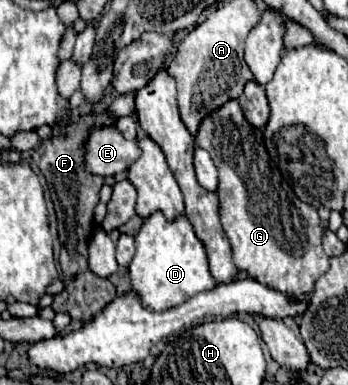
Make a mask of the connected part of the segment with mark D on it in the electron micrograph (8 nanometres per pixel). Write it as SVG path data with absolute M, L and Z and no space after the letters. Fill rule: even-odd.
M161 212L149 216L135 236L135 258L129 264L131 290L141 298L147 310L163 312L181 302L189 300L193 294L215 288L215 280L209 274L207 256L201 240L193 234L193 228L185 216L167 222Z

